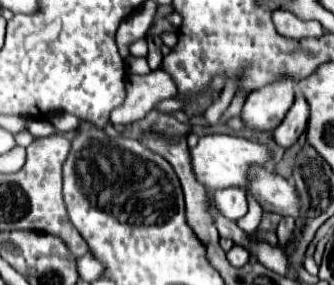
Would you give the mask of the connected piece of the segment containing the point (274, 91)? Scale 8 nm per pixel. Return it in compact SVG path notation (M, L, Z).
M280 77L274 83L252 91L242 109L242 119L246 127L260 131L276 129L294 103L294 87L296 81L292 81L290 77Z

